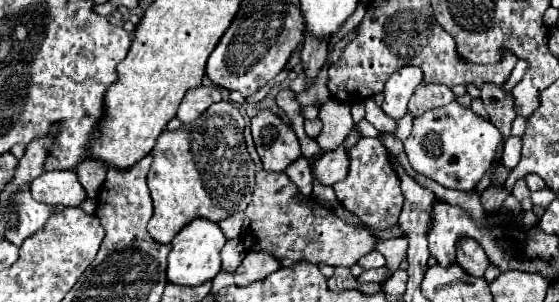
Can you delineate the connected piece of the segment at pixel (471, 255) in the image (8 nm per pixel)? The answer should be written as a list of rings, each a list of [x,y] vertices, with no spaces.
[[[466,238],[466,242],[462,242],[462,246],[458,246],[458,266],[462,266],[462,270],[468,272],[470,276],[480,278],[480,276],[484,276],[490,262],[488,262],[482,246],[478,246],[476,242],[470,242]]]

